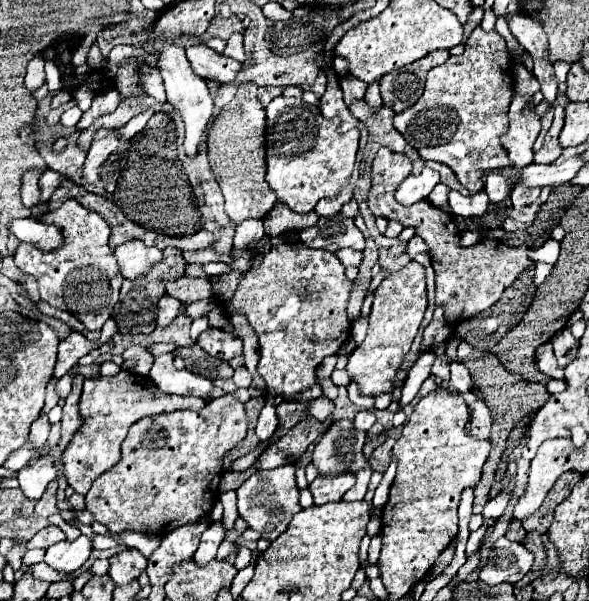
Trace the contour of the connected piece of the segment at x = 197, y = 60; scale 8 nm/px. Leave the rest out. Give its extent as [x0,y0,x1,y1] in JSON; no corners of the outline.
[186,44,238,82]

